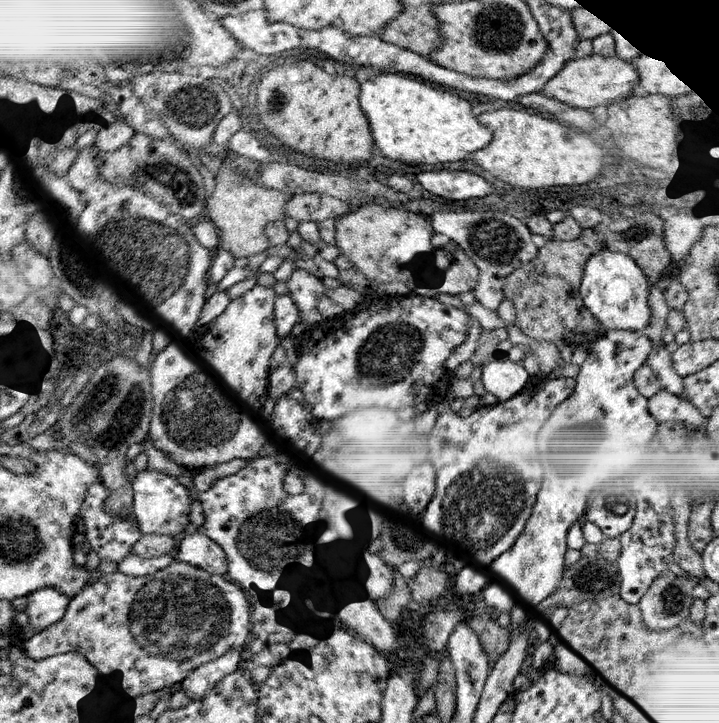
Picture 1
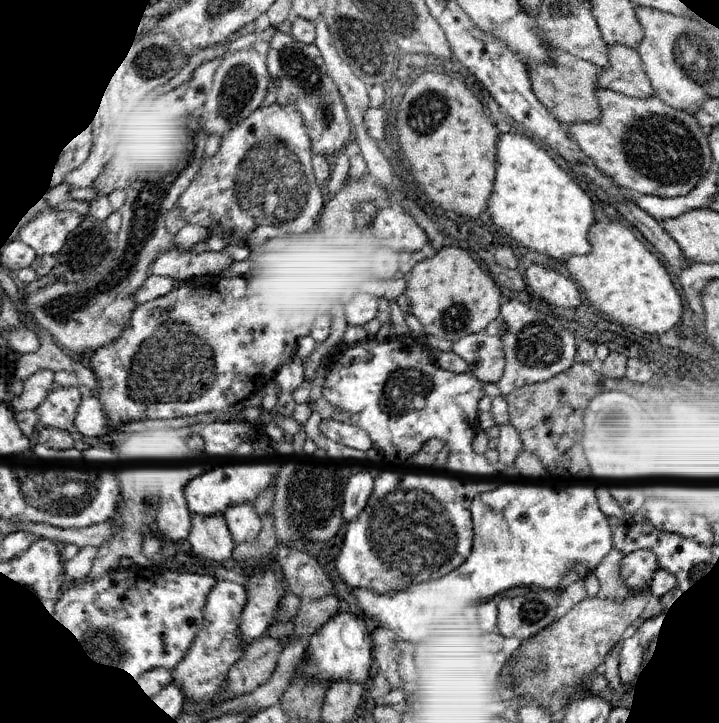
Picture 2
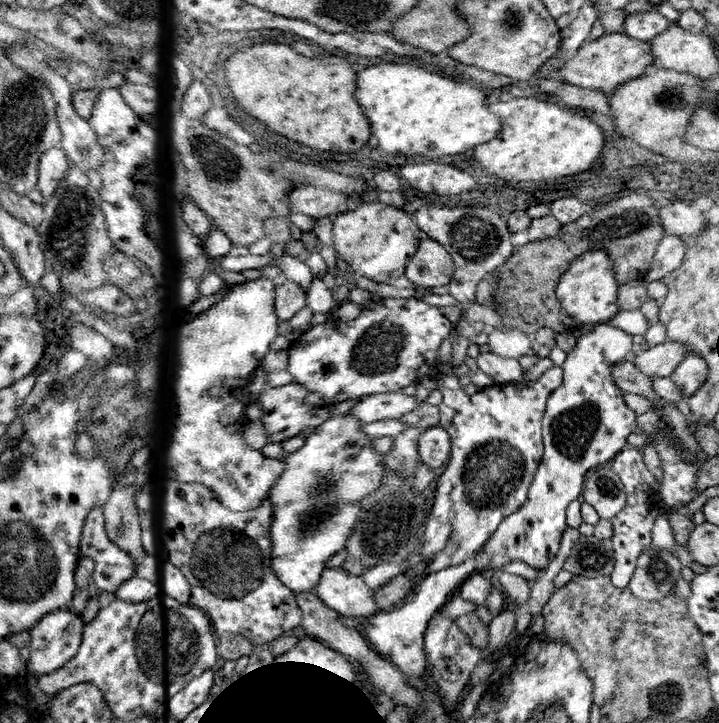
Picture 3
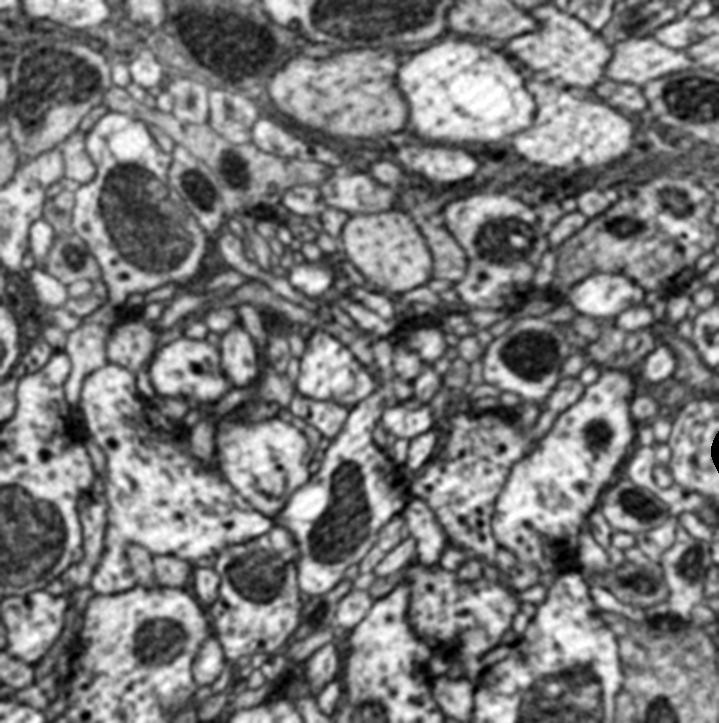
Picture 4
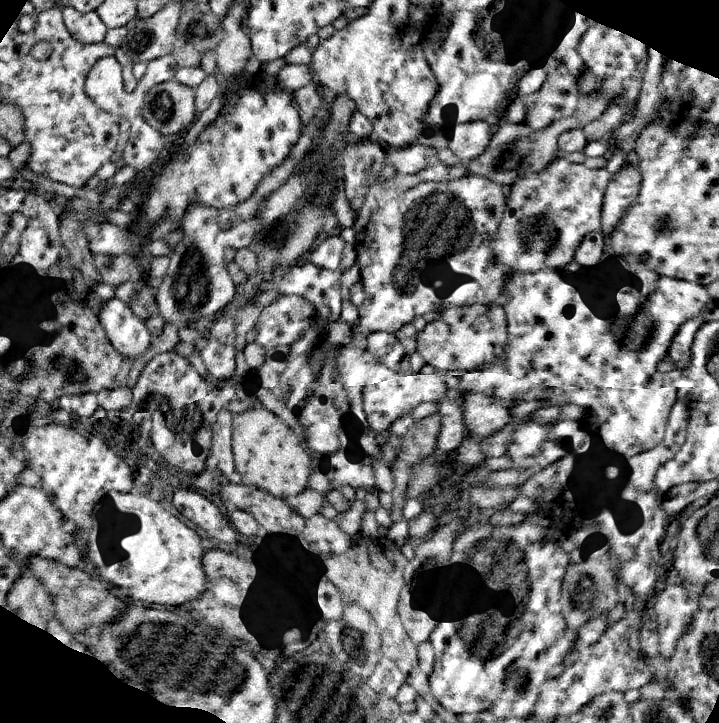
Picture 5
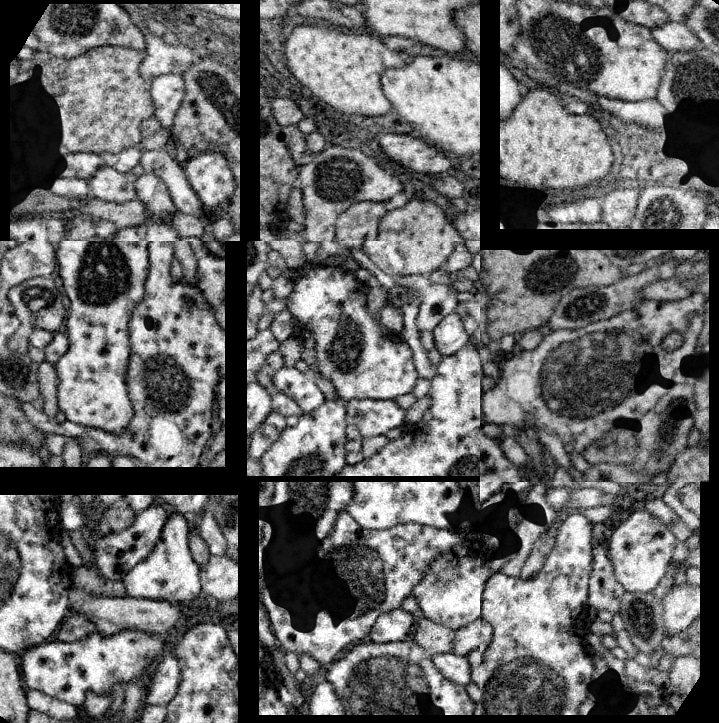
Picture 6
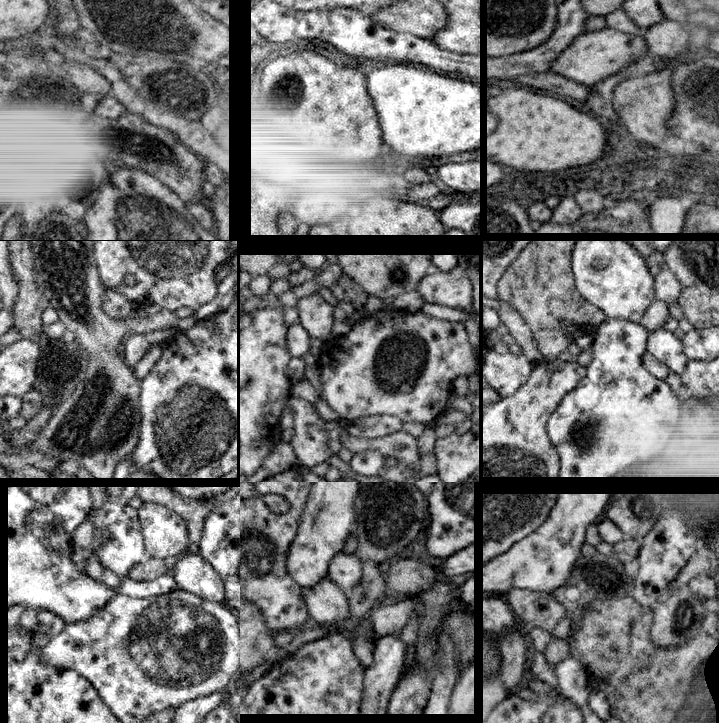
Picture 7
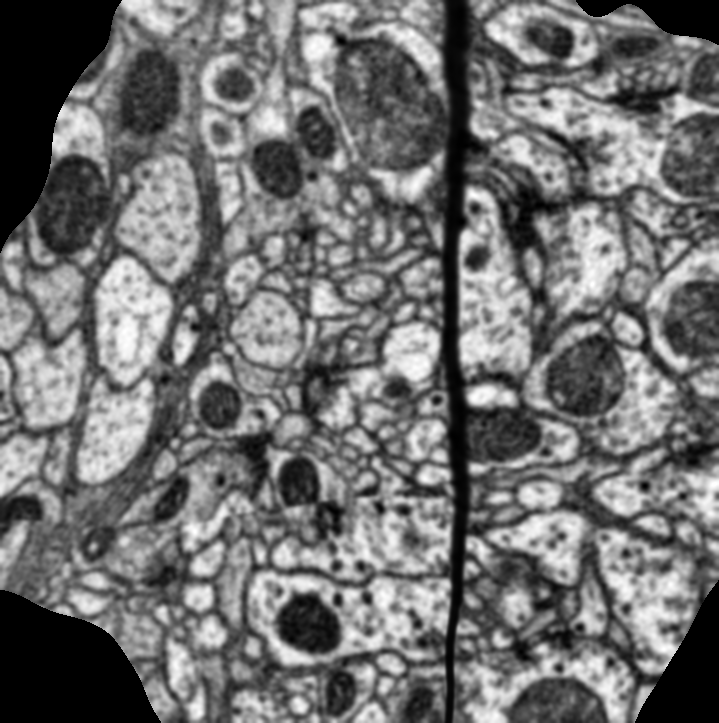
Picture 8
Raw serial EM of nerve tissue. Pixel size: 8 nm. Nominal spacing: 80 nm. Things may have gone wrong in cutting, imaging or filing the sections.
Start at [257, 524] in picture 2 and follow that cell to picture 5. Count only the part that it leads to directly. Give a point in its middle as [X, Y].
[467, 140]

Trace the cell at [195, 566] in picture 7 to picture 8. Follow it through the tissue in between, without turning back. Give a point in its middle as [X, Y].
[625, 326]

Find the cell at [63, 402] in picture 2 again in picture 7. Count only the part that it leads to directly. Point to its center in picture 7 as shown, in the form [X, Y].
[126, 548]

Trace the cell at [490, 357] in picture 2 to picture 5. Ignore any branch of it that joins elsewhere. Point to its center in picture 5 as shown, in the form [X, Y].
[221, 429]

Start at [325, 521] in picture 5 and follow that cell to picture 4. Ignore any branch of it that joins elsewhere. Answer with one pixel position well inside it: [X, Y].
[304, 200]

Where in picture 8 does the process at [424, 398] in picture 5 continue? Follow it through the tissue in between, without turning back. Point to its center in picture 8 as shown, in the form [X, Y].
[404, 373]

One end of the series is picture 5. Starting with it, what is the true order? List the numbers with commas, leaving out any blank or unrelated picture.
5, 4, 8, 6, 3, 1, 7, 2

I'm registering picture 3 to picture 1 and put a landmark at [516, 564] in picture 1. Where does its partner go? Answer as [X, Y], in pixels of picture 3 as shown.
[523, 530]

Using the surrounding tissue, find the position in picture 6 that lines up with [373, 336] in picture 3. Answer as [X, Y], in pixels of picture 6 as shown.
[356, 328]

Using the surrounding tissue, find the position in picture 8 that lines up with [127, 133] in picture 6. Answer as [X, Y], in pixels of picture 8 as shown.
[148, 624]

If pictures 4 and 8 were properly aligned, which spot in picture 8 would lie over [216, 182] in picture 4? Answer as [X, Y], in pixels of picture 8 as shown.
[301, 156]

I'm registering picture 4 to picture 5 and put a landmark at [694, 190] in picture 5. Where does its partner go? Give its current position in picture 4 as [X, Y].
[146, 688]

